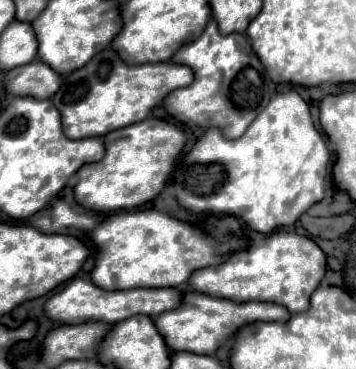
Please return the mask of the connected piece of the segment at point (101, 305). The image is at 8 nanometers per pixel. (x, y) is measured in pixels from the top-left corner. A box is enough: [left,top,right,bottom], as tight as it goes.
[43,278,177,324]

